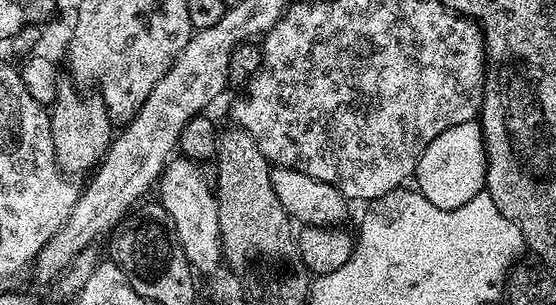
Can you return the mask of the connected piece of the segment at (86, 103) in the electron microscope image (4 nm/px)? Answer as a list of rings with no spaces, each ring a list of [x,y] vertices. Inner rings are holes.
[[[59,80],[56,84],[55,101],[50,105],[50,133],[54,137],[54,157],[61,171],[77,177],[83,171],[91,172],[108,152],[114,138],[114,120],[108,114],[105,103],[98,93],[84,95],[71,80]]]

